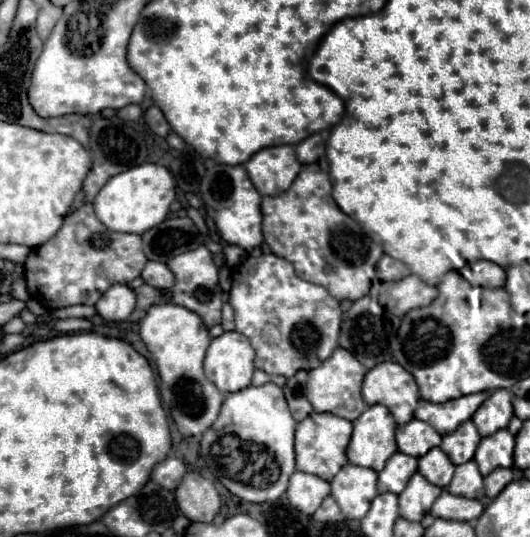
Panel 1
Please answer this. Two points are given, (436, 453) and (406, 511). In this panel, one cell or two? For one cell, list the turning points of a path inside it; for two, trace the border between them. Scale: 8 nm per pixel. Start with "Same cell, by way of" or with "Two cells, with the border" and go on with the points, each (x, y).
Two cells, with the border (418, 472), (421, 475), (423, 475), (423, 477), (427, 479), (429, 483), (432, 483), (433, 485), (442, 488)

